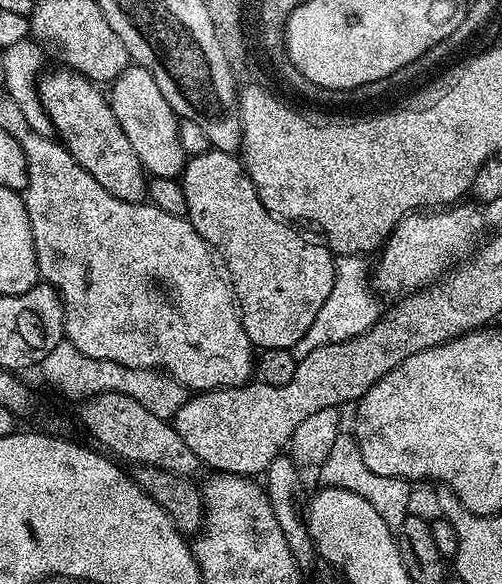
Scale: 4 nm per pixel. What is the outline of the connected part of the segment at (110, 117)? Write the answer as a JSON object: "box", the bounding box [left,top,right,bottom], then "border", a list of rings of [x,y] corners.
{"box":[37,65,148,202],"border":[[[62,65],[54,69],[56,71],[44,70],[37,80],[37,96],[51,122],[50,130],[71,154],[73,161],[77,161],[77,165],[81,165],[81,169],[101,185],[101,189],[109,189],[109,193],[121,201],[144,202],[148,176],[137,153],[133,153],[133,145],[129,145],[129,137],[125,137],[125,129],[117,125],[108,96],[104,92],[102,95],[96,84],[76,71]]]}

